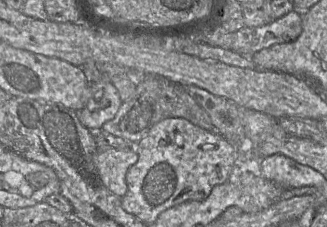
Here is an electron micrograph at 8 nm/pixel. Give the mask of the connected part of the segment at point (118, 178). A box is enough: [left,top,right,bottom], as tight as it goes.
[94,144,138,197]

